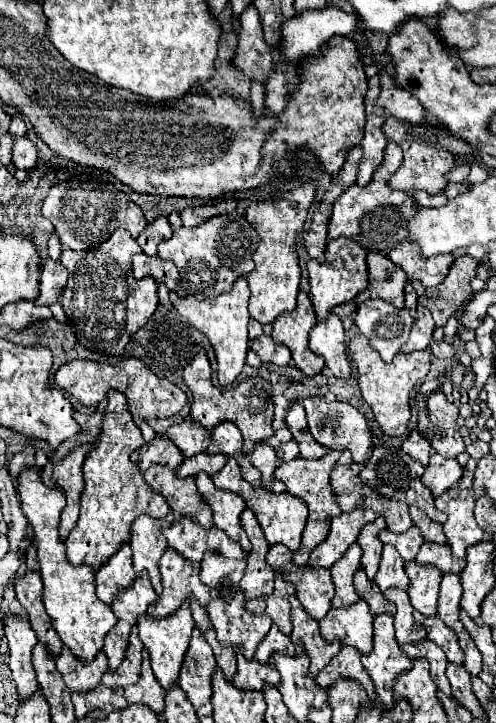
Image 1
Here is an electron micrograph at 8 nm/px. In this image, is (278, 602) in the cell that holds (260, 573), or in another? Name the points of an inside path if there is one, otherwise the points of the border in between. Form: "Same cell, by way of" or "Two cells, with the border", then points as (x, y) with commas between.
Two cells, with the border (245, 601), (250, 601), (253, 599), (263, 599), (263, 597), (272, 595), (274, 591), (274, 582), (276, 574)

